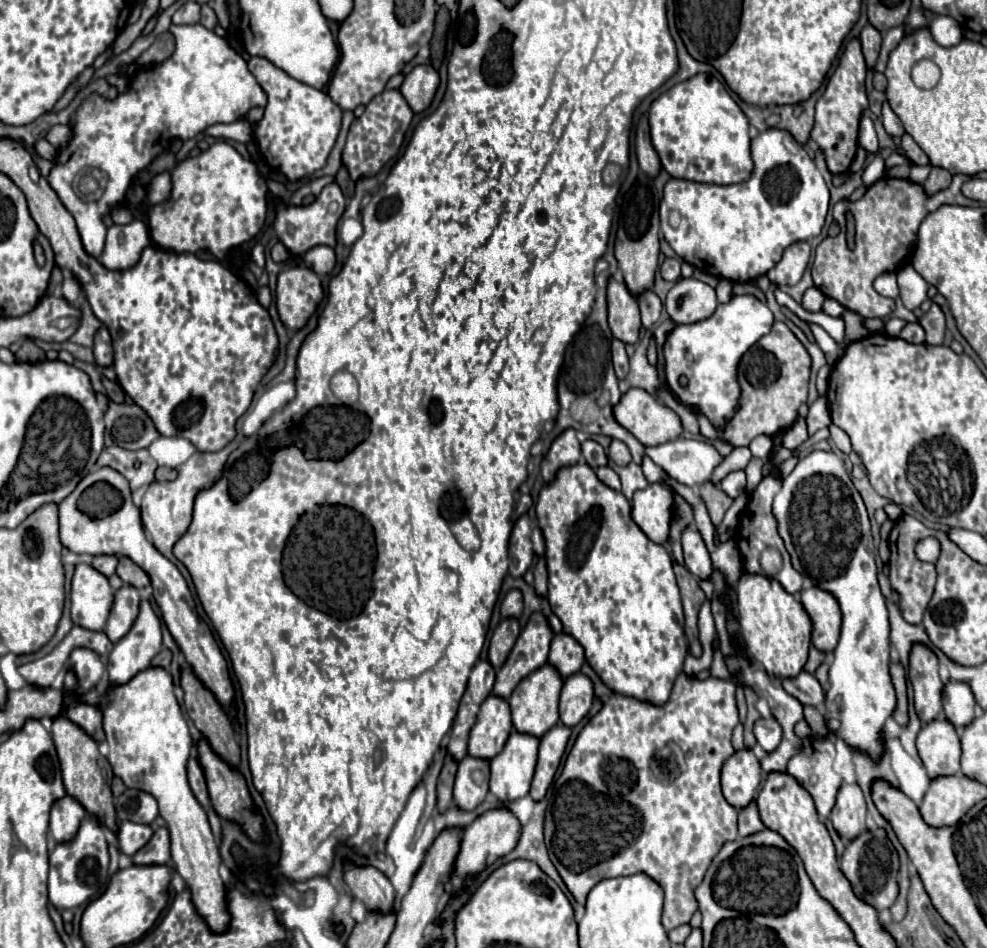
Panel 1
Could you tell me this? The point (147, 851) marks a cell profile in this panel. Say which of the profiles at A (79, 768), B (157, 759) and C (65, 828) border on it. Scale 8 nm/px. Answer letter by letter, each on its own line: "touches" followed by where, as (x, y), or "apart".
A: apart
B: touches (169, 840)
C: apart

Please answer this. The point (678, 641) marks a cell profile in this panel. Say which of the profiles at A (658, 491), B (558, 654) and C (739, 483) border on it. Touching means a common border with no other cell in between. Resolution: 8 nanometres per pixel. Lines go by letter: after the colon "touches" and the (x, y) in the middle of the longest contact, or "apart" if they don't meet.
A: touches (640, 527)
B: touches (577, 642)
C: apart

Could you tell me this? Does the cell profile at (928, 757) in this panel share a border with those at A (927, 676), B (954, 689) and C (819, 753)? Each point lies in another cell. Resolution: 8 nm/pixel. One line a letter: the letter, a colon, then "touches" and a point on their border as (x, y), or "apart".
A: touches (932, 720)
B: touches (950, 723)
C: apart

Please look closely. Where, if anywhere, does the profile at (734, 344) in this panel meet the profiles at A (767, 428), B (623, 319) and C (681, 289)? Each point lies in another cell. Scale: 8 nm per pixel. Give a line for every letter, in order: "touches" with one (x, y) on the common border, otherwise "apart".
A: touches (738, 378)
B: apart
C: touches (700, 320)

